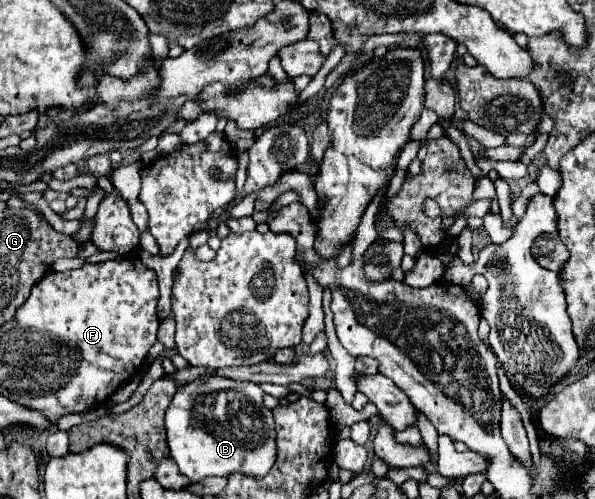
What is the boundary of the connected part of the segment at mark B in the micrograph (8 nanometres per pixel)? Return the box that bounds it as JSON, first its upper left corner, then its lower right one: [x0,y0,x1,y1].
[165,377,275,483]

